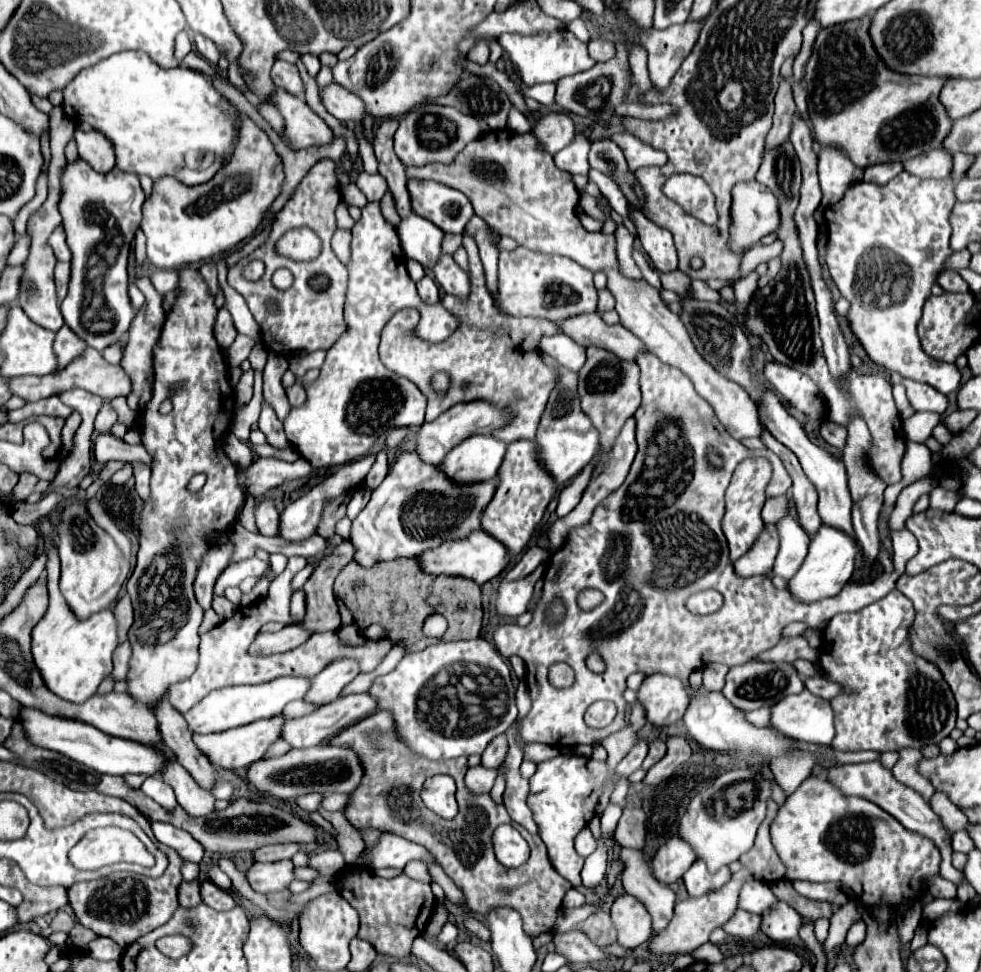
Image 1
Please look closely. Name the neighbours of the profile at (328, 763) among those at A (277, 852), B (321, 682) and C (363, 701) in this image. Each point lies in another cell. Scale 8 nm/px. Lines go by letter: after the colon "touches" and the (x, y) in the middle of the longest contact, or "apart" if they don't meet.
A: apart
B: apart
C: touches (310, 746)

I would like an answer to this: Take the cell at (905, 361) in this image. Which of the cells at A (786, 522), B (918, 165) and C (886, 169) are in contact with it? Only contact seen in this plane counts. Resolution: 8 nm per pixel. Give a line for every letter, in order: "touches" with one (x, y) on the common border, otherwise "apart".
A: apart
B: touches (924, 178)
C: touches (886, 182)

